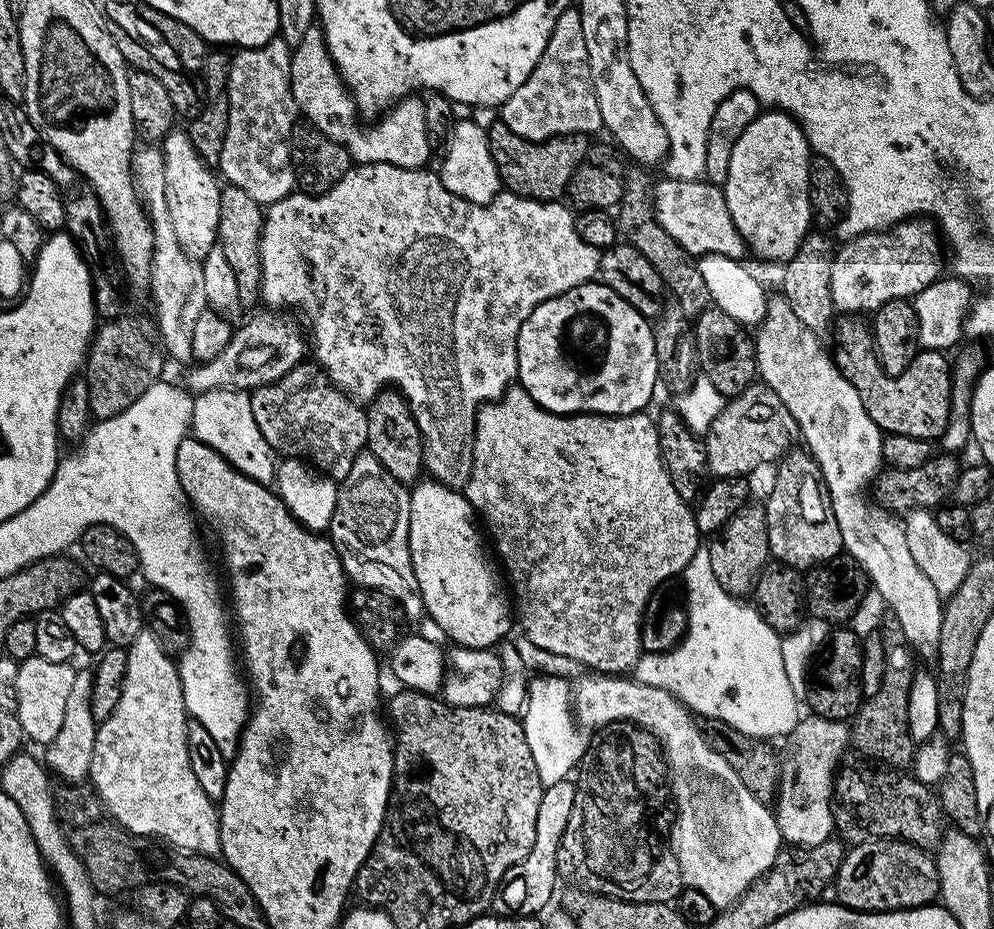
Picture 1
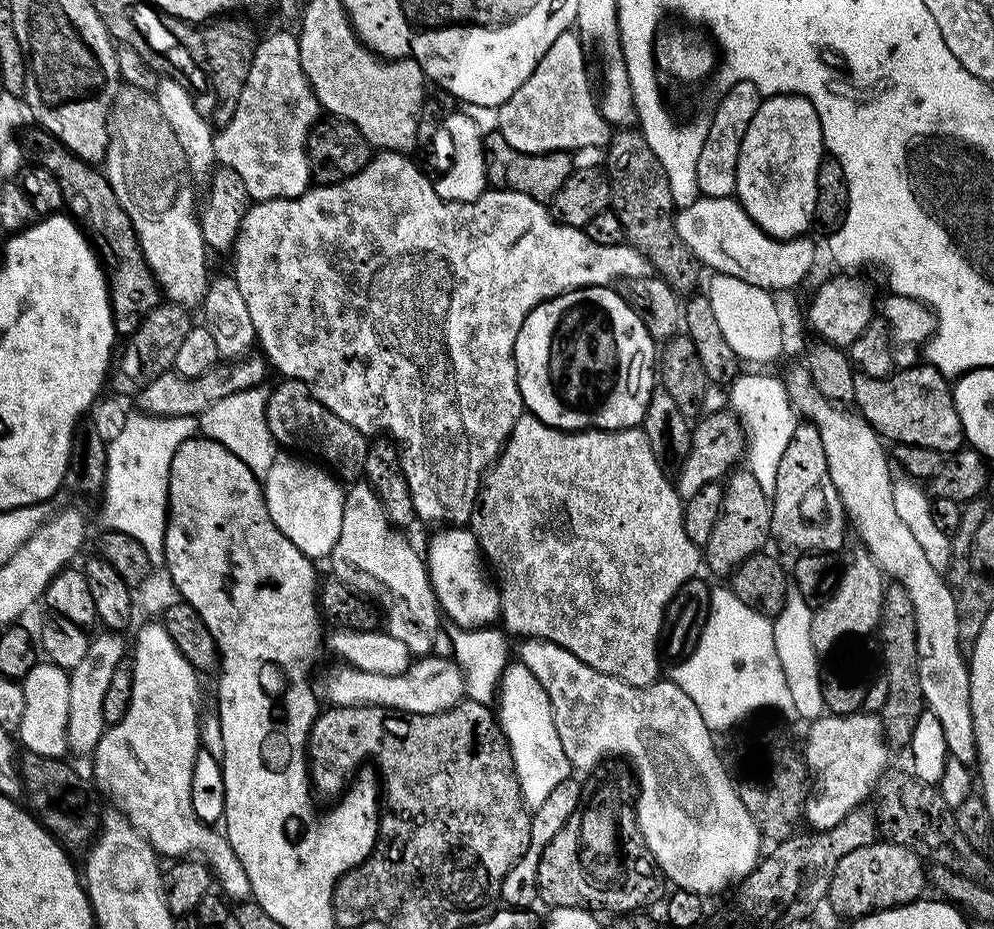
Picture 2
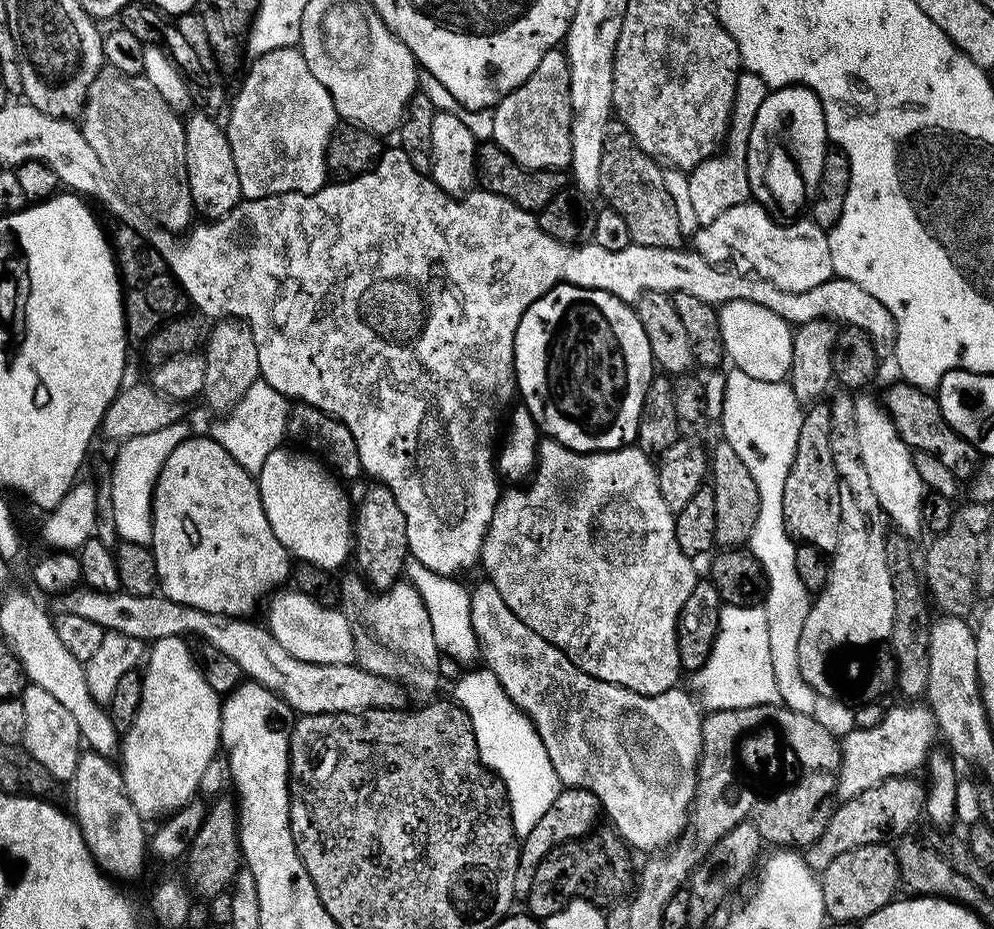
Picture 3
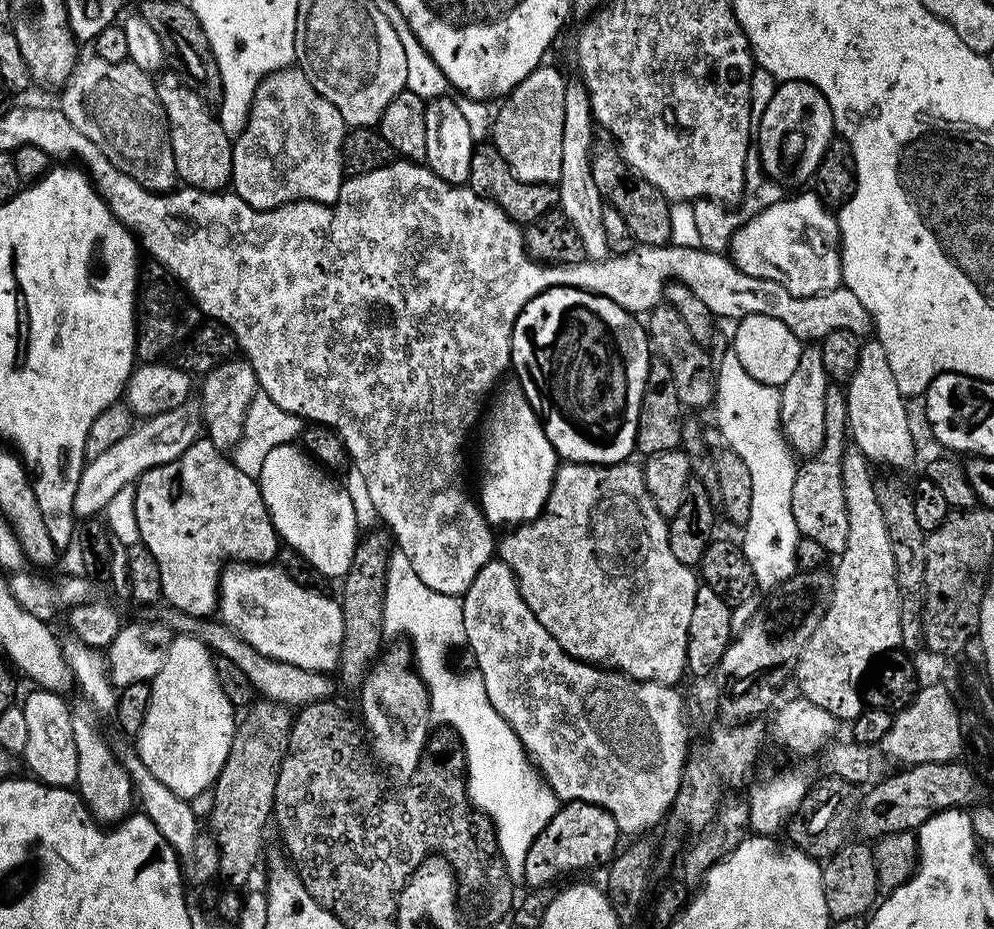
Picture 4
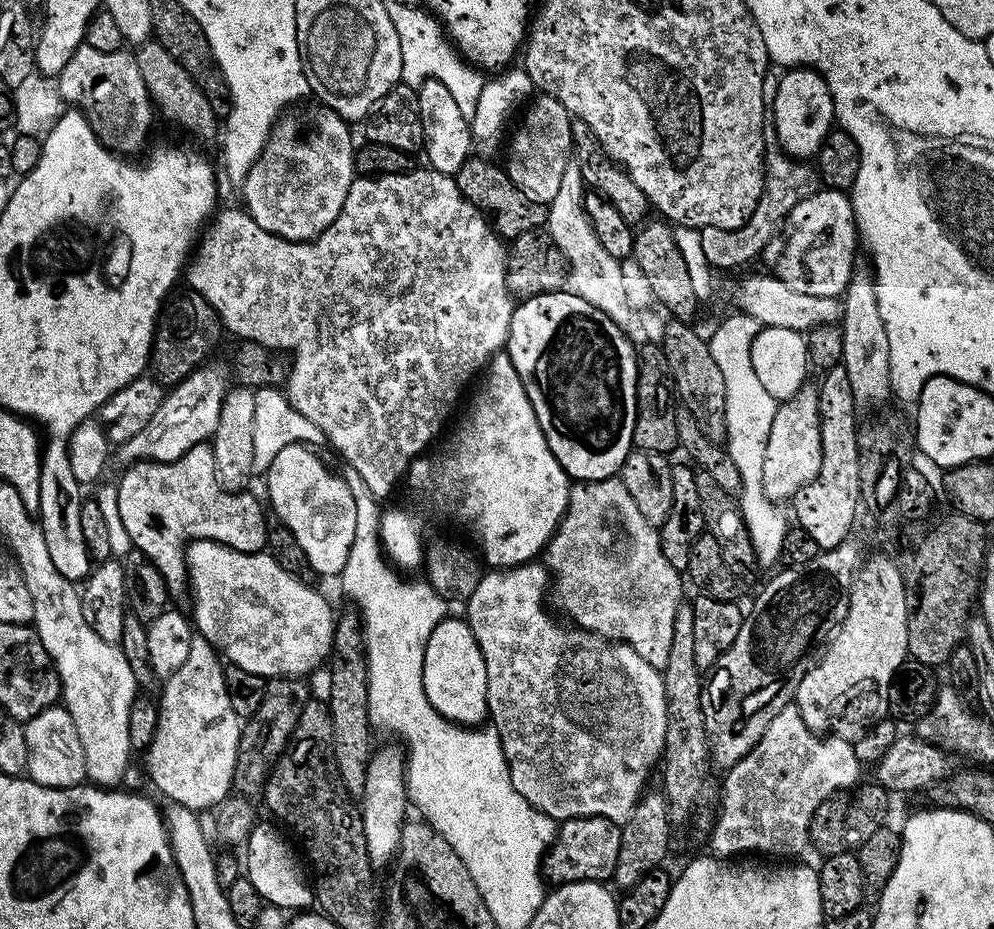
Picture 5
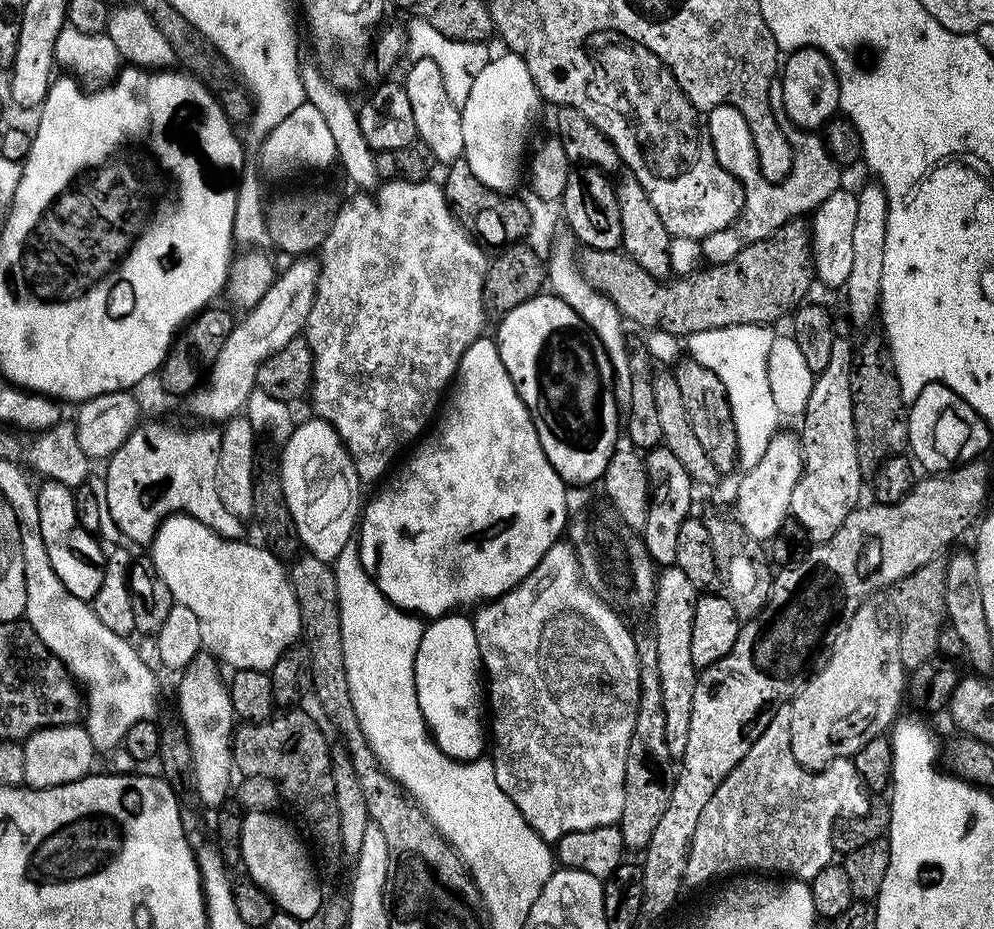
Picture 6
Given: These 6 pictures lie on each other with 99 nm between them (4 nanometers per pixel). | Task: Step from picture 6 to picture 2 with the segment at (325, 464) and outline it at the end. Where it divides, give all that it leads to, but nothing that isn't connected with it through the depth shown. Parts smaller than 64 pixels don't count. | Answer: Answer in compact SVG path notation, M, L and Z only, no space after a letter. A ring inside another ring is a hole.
M296 454L277 455L270 472L262 479L264 501L274 526L278 526L278 530L282 530L282 534L286 534L286 538L290 538L290 542L294 542L294 546L302 550L302 554L306 554L313 562L320 562L323 556L324 559L331 557L334 546L338 542L338 534L342 534L345 489L331 471L325 470L319 463L307 464L299 458L304 459Z

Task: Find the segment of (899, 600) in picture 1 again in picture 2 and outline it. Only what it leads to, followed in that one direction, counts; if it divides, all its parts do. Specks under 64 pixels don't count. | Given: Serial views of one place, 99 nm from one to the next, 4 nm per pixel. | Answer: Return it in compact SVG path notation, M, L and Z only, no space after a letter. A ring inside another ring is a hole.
M807 367L794 369L786 376L786 383L792 407L807 423L815 426L818 434L822 434L822 450L826 450L830 478L838 490L840 501L844 503L851 527L853 524L860 535L859 543L864 551L872 555L885 577L900 584L910 596L918 634L918 682L922 682L927 711L932 712L942 725L949 757L969 766L975 765L976 739L974 718L970 714L969 661L958 638L956 592L942 575L941 569L930 566L922 546L918 546L914 534L910 534L909 528L894 510L894 478L888 474L890 460L886 448L884 452L885 445L863 416L847 407L837 406L831 400L825 400L812 381Z

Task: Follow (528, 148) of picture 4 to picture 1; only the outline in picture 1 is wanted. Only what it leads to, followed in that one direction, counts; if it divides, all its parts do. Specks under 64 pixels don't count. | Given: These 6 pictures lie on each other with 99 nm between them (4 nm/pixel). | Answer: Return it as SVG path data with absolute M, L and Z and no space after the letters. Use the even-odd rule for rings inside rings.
M569 6L558 14L554 22L554 30L550 34L550 42L546 42L546 50L542 50L542 58L534 66L530 78L506 98L506 102L498 108L499 123L510 126L514 134L523 140L549 140L555 136L566 134L593 134L604 128L602 110L598 110L598 98L594 94L594 82L590 78L590 58L586 54L586 38L582 34L582 14L579 7Z

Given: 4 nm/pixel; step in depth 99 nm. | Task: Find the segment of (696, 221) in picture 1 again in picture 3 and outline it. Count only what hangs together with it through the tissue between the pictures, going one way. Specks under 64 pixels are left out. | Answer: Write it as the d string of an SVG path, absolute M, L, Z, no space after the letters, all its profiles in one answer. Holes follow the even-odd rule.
M755 202L730 206L730 210L718 214L714 222L697 227L695 240L695 251L712 264L731 266L741 274L755 276L757 280L774 282L774 286L782 290L814 290L814 286L822 286L822 282L834 276L825 229L818 227L810 218L781 222Z

